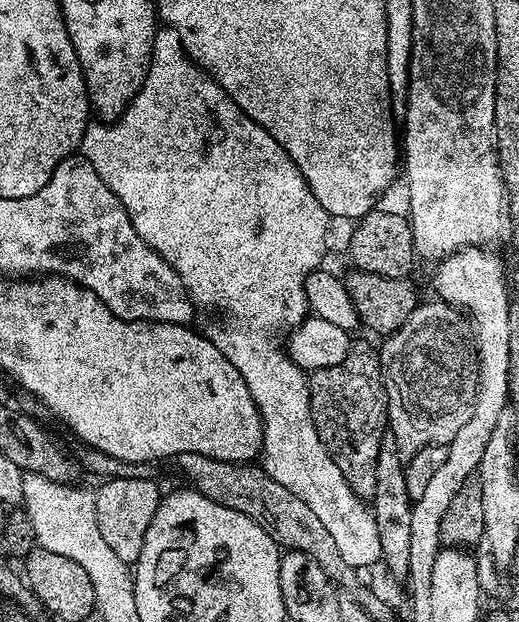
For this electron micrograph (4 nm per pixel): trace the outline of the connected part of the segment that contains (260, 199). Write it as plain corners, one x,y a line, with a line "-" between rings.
161,26
157,29
153,39
153,61
149,64
147,78
143,82
139,94
135,94
135,98
127,106
125,113
118,116
116,120
90,122
85,127
79,152
80,155
87,158
87,162
91,162
91,166
95,166
95,174
99,174
99,178
103,178
103,182
107,182
111,194
115,194
115,198
119,198
119,202
123,202
139,238
143,238
143,242
147,242
147,246
154,248
173,267
175,274
179,276
185,287
186,295
194,305
201,307
202,304
205,308
218,308
229,319
229,328
215,329
214,332
211,332
211,339
213,345
225,355
227,362
231,362
231,366
235,366
235,370
239,370
243,382
247,384
247,390
251,392
257,413
261,416
259,460
267,475
275,478
275,482
279,482
279,486
287,486
287,490
291,490
291,494
295,494
295,498
303,498
303,502
307,502
307,506
311,506
312,512
323,521
324,528
329,531
331,539
335,541
335,550
339,550
339,558
343,558
343,562
347,562
347,566
351,566
354,570
362,570
361,568
369,568
373,563
378,563
381,560
381,547
379,546
379,530
375,526
373,513
367,507
366,501
362,497
356,496
351,490
351,486
347,486
347,478
343,478
343,470
339,470
339,466
335,466
335,462
330,458
328,450
323,446
323,442
315,430
315,422
311,418
309,381
306,373
299,366
295,366
282,345
281,348
277,345
277,335
280,332
288,333
306,319
309,303
305,297
305,280
322,267
321,259
325,256
325,235
328,234
329,223
331,223
329,213
323,210
323,206
319,206
319,202
315,202
315,196
311,194
311,190
305,184
295,162
291,162
291,158
285,153
283,146
279,146
279,142
275,142
275,138
271,138
271,134
267,134
267,130
263,130
263,126
259,126
250,116
243,114
243,110
239,110
239,106
235,106
233,99
203,69
198,68
190,60
183,50
181,39
175,34
175,30
168,26

